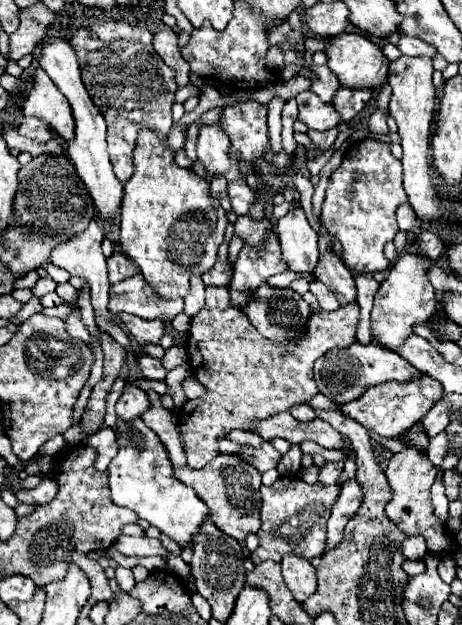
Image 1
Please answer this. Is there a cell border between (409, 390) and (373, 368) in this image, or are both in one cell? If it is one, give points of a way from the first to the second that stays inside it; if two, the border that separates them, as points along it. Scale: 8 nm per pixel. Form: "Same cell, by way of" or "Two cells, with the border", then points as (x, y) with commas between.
Two cells, with the border (342, 405), (348, 401), (359, 399), (364, 391), (367, 391), (374, 385), (387, 383), (388, 381), (409, 381), (419, 378), (423, 374)

